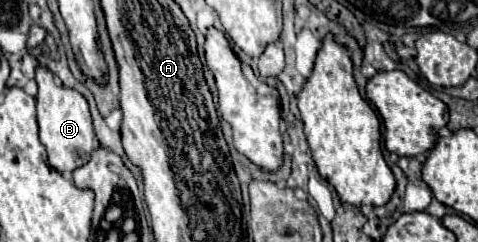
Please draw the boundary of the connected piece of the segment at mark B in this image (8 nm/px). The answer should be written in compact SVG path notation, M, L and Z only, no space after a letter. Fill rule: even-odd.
M46 66L36 68L36 82L38 82L36 104L38 104L40 142L46 146L48 164L64 174L72 174L72 170L86 164L86 160L94 150L94 128L88 102L78 90L56 84L56 76Z

